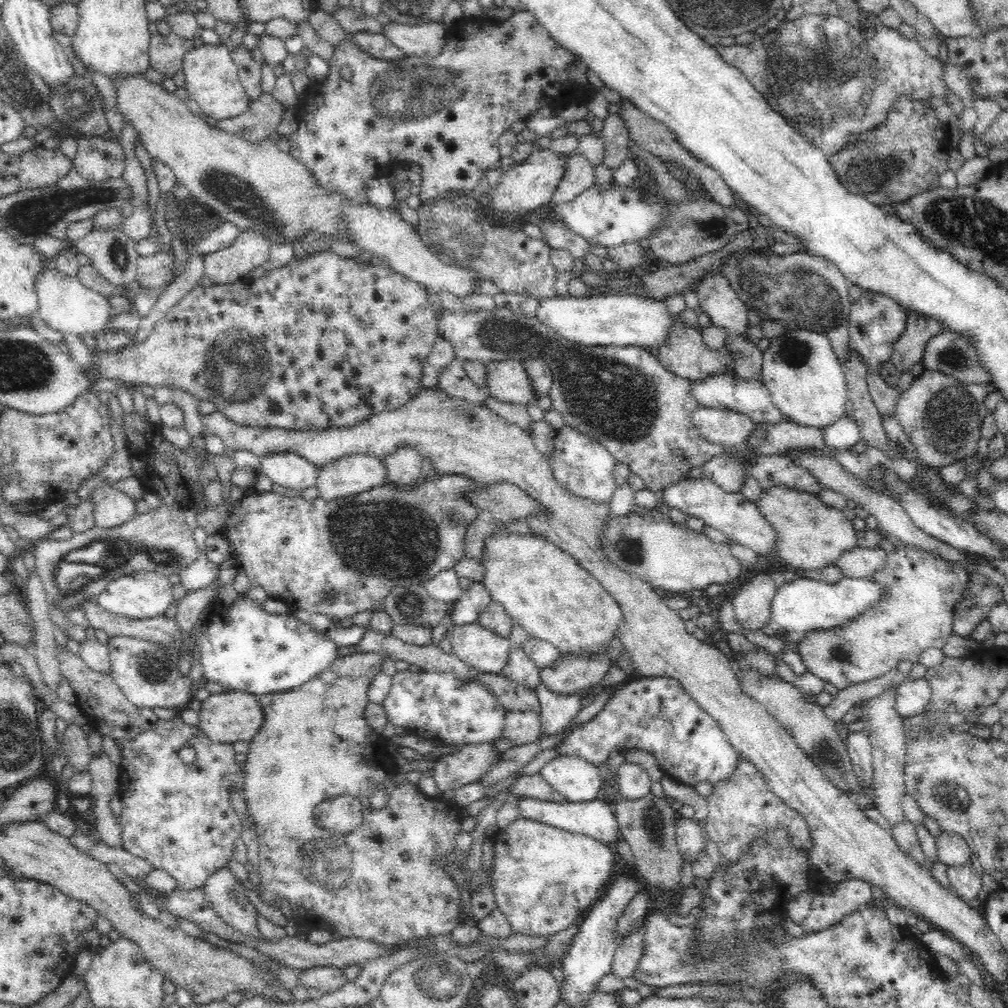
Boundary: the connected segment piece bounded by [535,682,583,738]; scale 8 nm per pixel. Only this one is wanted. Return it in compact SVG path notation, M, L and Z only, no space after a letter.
M538 682L535 692L540 701L540 722L541 733L539 738L546 738L550 734L560 732L562 728L568 726L568 722L578 714L583 707L580 704L581 695L576 694L556 694L546 689L544 684Z

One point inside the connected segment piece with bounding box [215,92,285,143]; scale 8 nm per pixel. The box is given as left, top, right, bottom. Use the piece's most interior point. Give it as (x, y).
(264, 114)

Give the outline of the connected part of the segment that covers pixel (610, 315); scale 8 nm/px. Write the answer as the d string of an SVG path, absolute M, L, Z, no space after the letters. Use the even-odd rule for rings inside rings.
M556 294L549 299L539 299L534 317L542 324L553 328L562 338L584 346L629 347L634 345L644 349L648 347L658 348L667 342L668 336L674 330L674 318L670 316L670 312L666 310L666 306L662 302L656 302L656 299L648 297L632 296L631 294L589 297L578 297L570 294L560 296Z

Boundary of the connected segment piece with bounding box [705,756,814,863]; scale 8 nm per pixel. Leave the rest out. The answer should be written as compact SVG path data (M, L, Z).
M747 757L737 758L732 772L714 784L713 791L706 799L708 814L705 828L708 838L716 844L722 856L730 863L739 862L740 858L750 854L750 848L754 844L780 830L785 832L785 844L793 850L803 854L810 854L814 850L812 828L807 824L806 816L788 808L781 798L772 794L765 778L760 774L758 765Z

